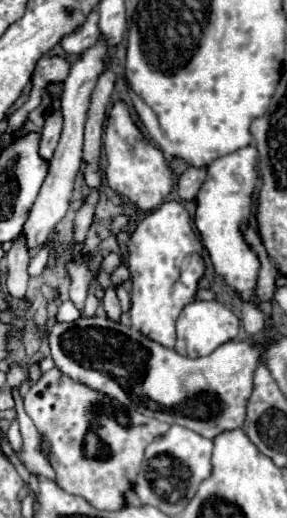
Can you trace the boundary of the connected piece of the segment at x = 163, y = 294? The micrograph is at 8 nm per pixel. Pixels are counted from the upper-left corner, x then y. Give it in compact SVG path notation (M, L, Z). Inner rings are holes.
M179 201L163 203L143 217L129 241L127 267L131 271L131 323L151 341L163 347L175 347L175 321L181 309L193 301L197 281L203 275L201 243L197 241L189 213Z

